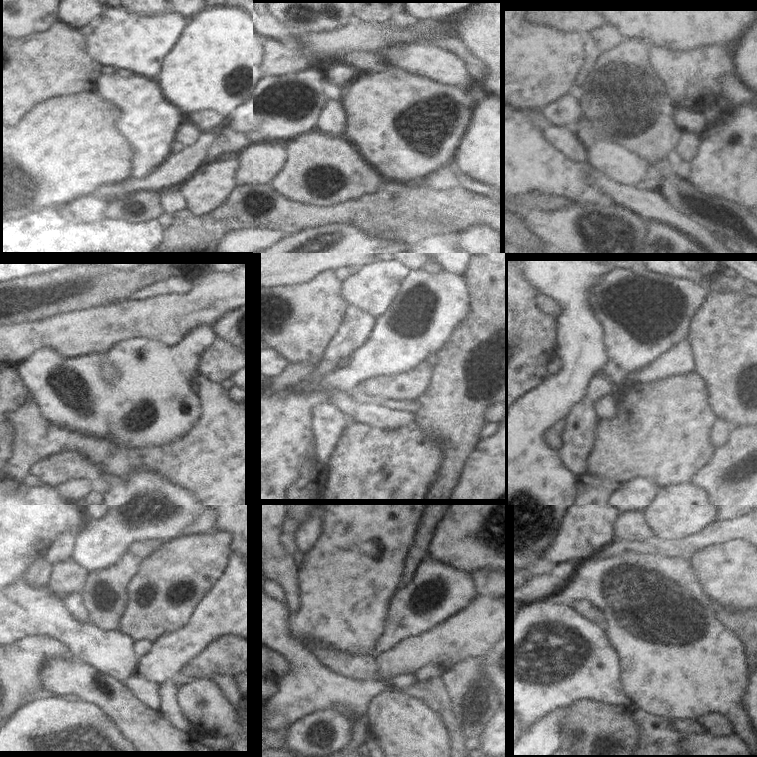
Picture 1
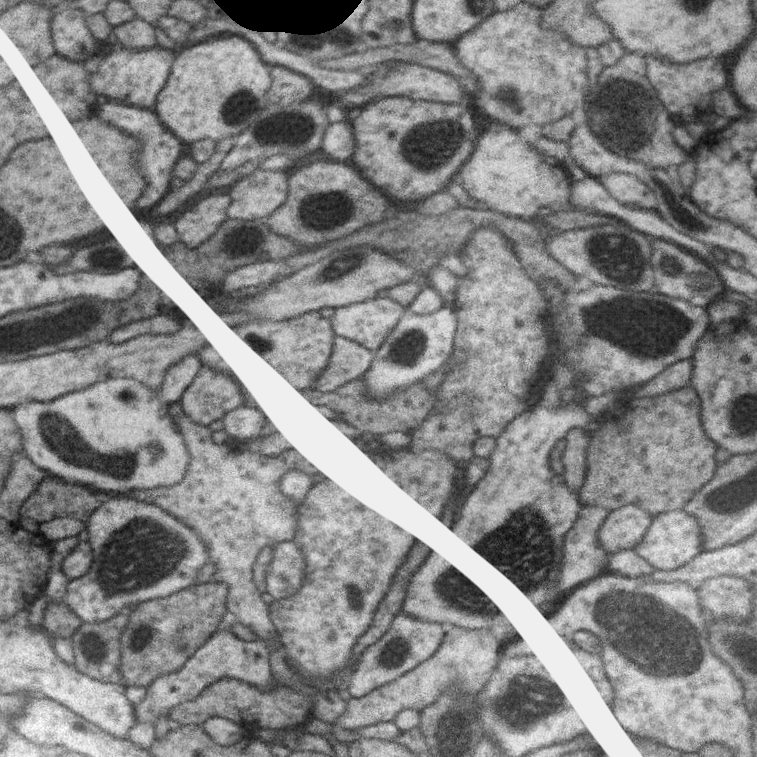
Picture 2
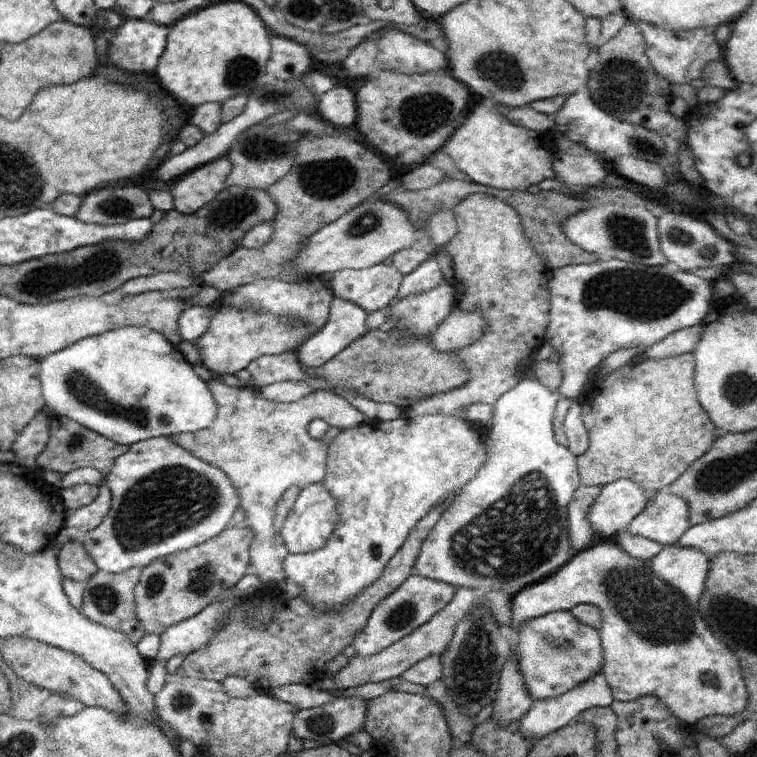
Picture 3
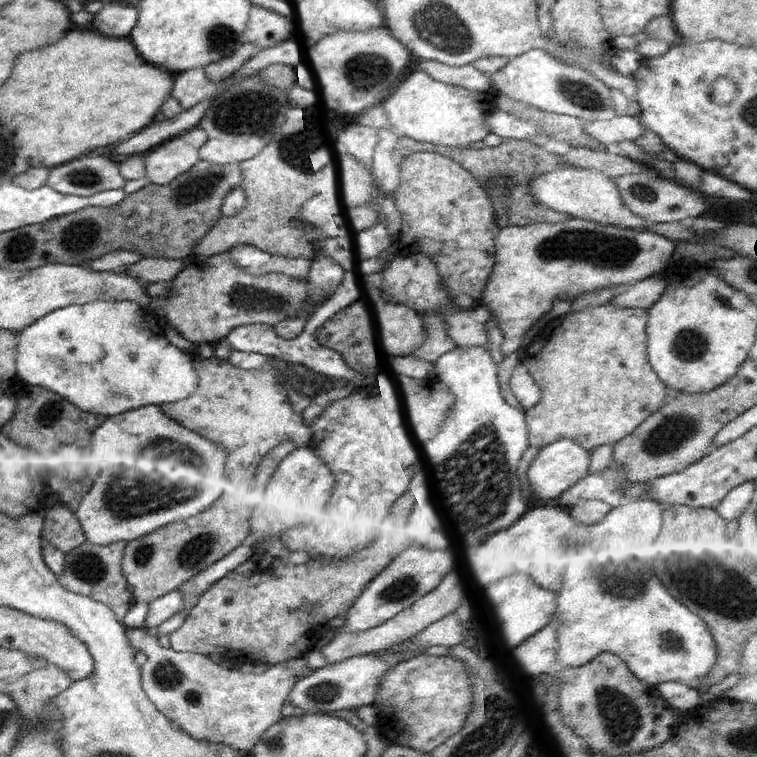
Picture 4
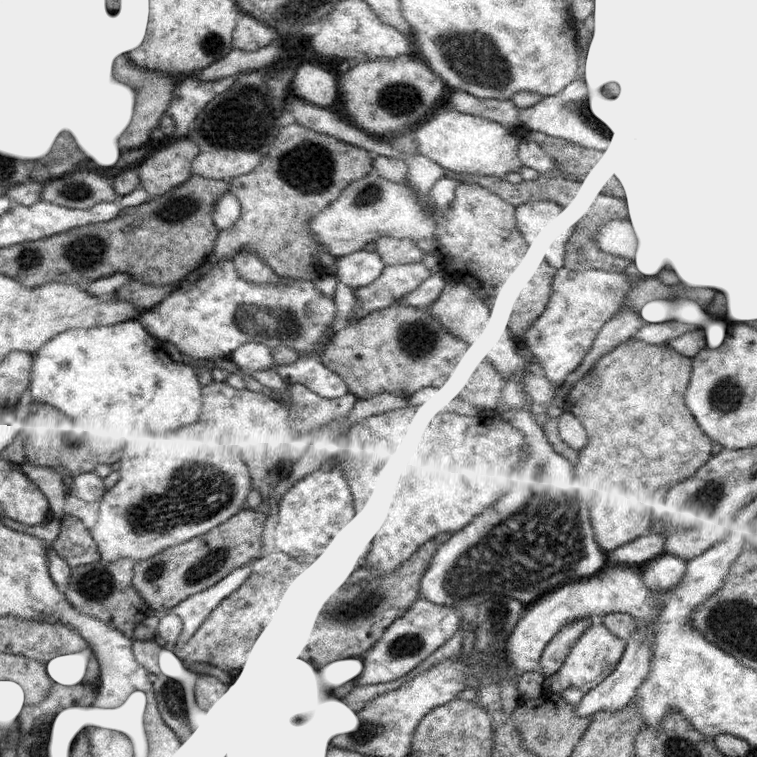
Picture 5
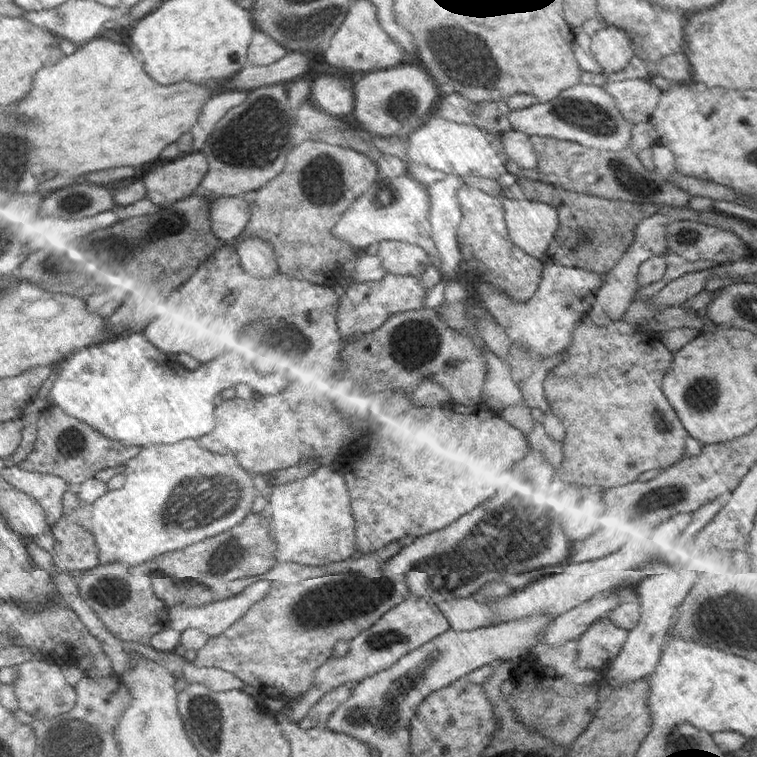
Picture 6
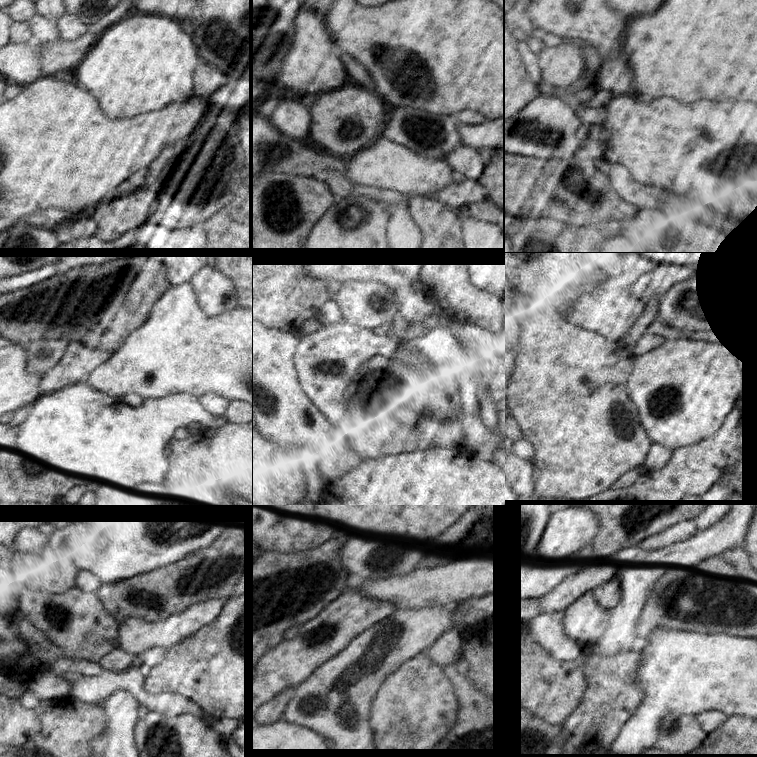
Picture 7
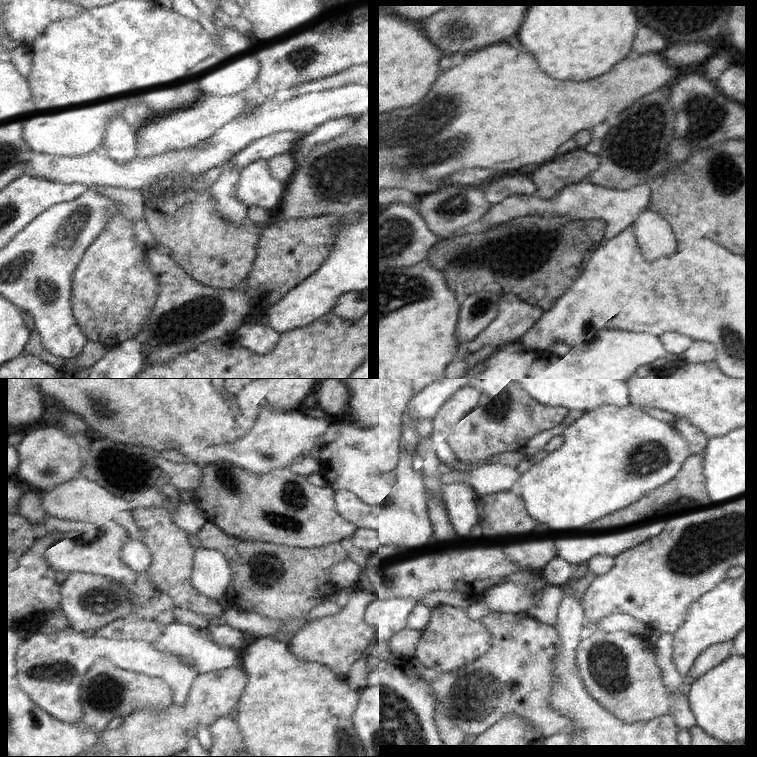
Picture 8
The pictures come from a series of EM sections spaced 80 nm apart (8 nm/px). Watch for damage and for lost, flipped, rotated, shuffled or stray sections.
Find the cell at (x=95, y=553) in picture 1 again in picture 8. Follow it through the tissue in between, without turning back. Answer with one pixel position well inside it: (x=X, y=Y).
(x=609, y=457)

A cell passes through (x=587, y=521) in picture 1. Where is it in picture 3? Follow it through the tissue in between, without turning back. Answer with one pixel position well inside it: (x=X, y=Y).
(x=581, y=531)

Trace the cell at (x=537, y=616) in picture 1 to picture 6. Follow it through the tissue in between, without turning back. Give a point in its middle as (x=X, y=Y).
(x=603, y=642)

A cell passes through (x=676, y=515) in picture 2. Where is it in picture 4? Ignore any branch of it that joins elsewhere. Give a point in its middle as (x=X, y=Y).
(x=608, y=488)

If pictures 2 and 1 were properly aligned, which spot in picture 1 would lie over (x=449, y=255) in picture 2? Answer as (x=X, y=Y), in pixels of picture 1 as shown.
(x=441, y=230)

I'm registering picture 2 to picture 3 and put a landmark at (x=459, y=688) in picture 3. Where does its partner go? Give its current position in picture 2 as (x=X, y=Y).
(x=443, y=736)

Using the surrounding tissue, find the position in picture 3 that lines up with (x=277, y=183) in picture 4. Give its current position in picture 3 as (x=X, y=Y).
(x=299, y=213)

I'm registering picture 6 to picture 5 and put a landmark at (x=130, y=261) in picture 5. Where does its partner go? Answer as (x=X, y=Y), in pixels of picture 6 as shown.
(x=132, y=271)

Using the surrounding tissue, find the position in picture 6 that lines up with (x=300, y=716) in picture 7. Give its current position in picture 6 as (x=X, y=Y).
(x=348, y=722)

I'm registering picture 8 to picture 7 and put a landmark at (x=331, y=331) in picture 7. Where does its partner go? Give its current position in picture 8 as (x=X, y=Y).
(x=55, y=631)

